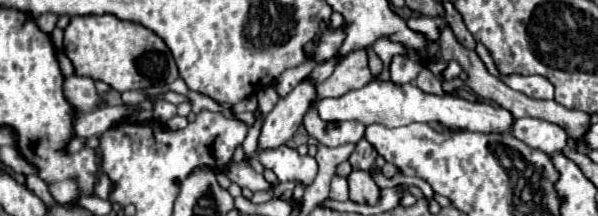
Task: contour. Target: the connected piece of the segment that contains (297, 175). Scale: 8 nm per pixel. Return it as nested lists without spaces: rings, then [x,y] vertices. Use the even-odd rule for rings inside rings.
[[[283,144],[275,150],[263,150],[263,154],[259,154],[259,162],[265,168],[273,170],[281,182],[299,180],[307,186],[317,176],[315,158],[309,154],[301,156],[295,148],[291,148],[287,144]]]

